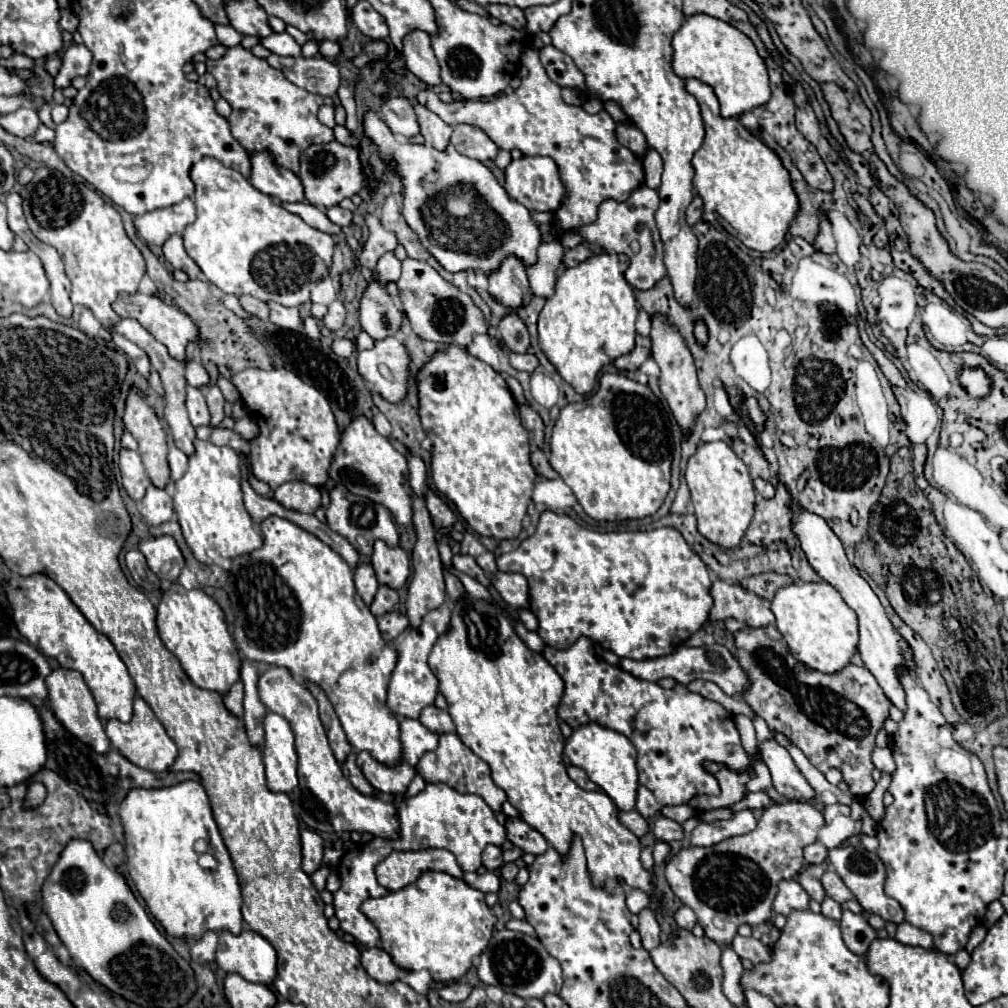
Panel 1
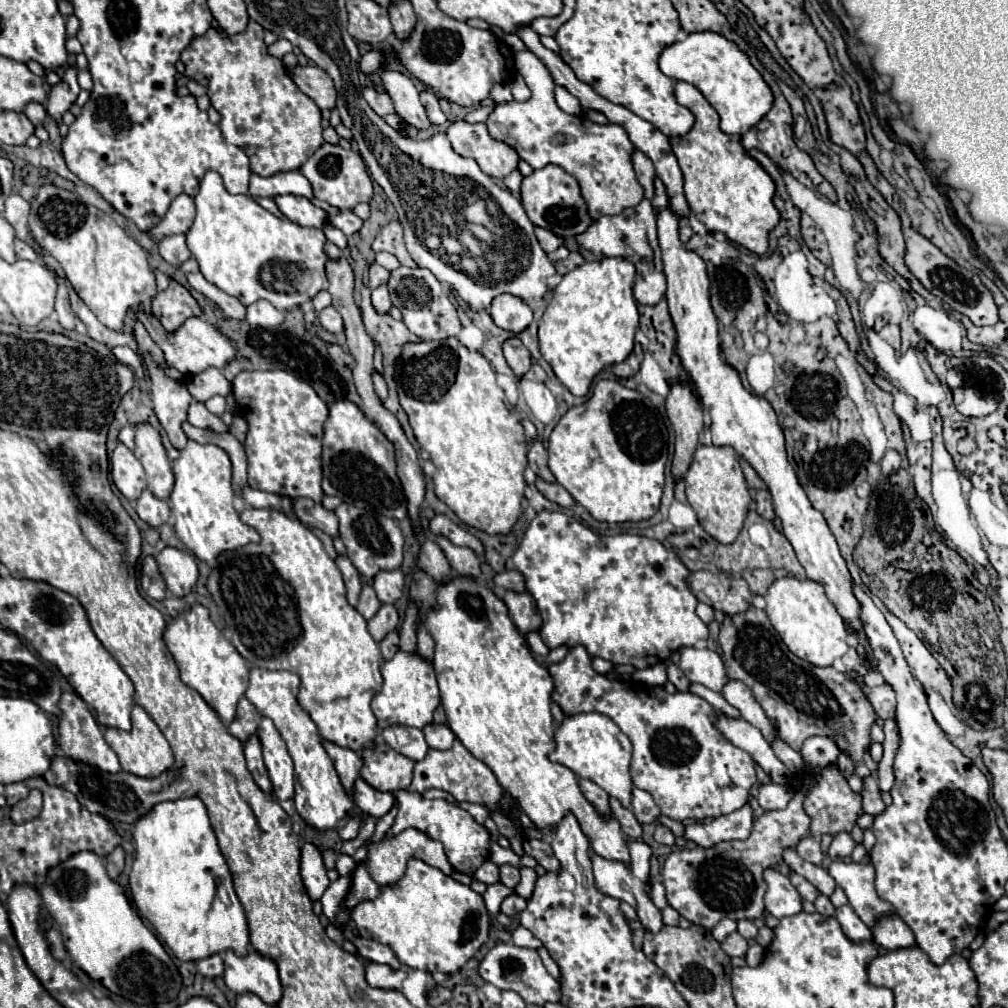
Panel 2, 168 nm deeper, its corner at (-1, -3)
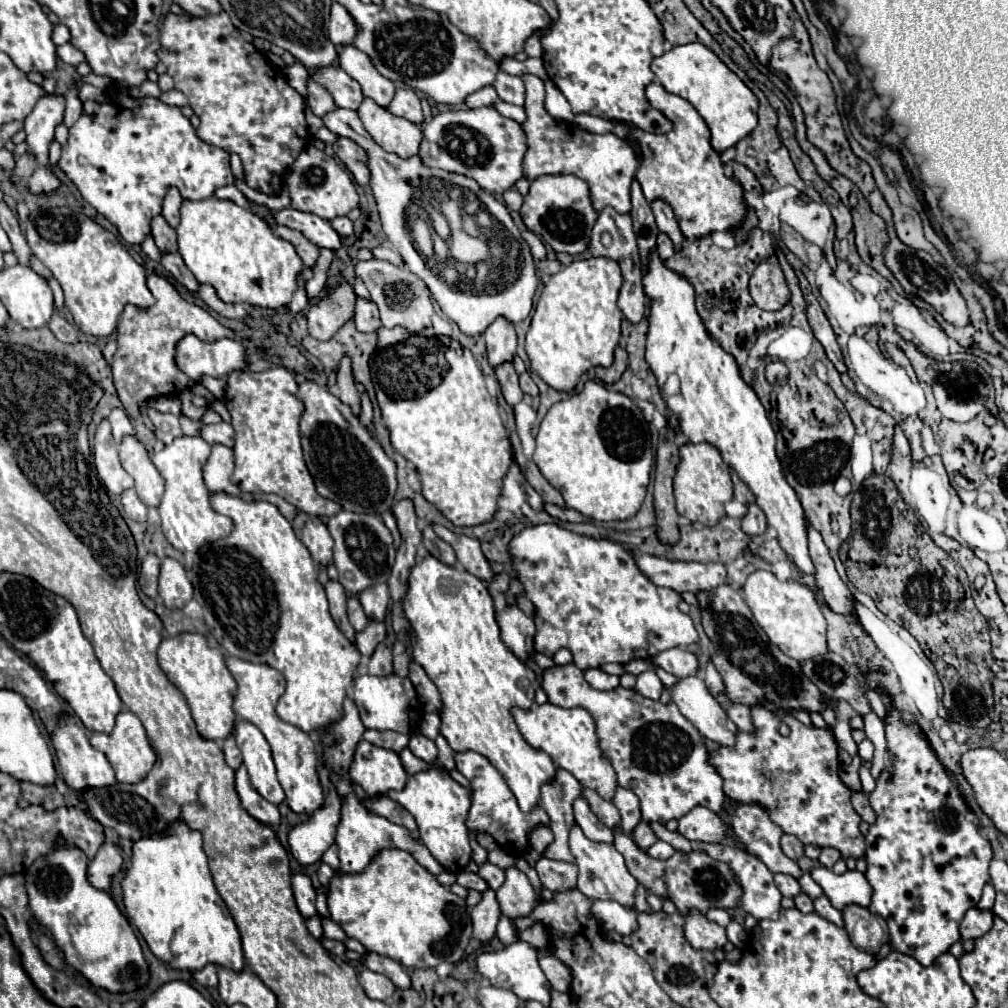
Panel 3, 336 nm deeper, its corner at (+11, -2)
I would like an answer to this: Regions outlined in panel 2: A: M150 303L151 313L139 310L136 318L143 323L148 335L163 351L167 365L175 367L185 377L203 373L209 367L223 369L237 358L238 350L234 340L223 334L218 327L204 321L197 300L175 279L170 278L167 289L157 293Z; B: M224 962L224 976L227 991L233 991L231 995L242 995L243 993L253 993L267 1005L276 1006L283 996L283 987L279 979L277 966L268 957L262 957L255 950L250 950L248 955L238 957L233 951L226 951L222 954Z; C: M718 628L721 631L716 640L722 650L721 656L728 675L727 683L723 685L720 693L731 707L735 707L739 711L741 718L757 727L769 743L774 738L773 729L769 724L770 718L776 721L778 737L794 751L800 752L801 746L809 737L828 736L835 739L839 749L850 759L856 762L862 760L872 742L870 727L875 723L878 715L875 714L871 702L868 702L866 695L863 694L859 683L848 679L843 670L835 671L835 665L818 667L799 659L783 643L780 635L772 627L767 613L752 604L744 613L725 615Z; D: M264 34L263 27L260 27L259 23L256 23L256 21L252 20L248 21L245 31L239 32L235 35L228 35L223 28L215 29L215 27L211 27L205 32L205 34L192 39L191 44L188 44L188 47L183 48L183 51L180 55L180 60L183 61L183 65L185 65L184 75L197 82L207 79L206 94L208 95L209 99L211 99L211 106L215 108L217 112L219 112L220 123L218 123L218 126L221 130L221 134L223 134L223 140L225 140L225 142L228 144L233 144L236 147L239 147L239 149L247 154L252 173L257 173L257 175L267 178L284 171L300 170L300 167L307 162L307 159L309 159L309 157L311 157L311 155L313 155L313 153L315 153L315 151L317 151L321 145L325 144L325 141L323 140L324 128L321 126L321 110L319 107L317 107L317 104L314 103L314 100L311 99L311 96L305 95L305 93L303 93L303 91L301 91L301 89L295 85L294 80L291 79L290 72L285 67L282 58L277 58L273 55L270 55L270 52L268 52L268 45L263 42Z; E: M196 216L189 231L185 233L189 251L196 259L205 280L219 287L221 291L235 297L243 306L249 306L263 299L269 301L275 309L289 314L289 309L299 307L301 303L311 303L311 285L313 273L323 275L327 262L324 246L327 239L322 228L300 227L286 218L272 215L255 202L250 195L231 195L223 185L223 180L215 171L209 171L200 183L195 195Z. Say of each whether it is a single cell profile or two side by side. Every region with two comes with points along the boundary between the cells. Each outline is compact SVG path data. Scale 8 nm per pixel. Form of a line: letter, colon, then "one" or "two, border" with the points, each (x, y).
A: two, border (149, 314), (152, 314), (168, 333), (177, 330), (190, 317), (201, 318)
B: one
C: two, border (728, 679), (735, 678), (740, 680), (752, 692), (756, 702), (768, 718)
D: one
E: one

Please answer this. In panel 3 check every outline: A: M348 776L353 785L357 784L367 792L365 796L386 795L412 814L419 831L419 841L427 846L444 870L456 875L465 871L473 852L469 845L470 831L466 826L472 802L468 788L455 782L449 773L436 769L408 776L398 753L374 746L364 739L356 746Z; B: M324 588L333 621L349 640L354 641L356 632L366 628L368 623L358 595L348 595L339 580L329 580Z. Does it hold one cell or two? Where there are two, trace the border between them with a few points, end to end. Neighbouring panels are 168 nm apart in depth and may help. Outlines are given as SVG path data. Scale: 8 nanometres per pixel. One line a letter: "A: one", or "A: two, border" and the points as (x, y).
A: two, border (408, 776), (401, 789), (392, 789), (386, 795)
B: two, border (348, 595), (346, 599), (346, 616), (348, 622), (356, 631)

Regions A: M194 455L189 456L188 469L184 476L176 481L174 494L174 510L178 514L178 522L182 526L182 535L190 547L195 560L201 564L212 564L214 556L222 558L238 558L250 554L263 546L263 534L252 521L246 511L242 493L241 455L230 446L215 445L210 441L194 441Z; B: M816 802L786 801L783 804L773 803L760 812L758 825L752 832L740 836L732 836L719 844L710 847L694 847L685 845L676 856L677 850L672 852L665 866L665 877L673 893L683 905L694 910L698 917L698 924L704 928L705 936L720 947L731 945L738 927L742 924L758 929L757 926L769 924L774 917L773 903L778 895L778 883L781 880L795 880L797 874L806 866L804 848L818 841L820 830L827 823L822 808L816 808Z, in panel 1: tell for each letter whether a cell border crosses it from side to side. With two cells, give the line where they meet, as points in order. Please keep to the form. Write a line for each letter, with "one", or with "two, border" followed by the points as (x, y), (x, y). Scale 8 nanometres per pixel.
A: one
B: one

